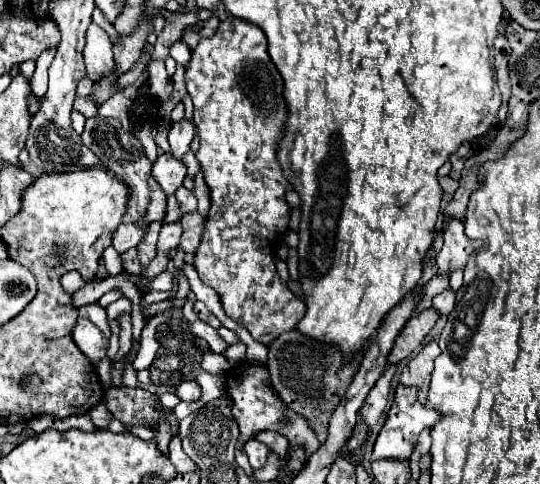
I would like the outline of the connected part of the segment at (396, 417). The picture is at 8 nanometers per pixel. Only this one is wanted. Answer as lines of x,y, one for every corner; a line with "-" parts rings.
398,385
394,405
388,411
386,423
378,433
378,439
376,439
376,445
374,445
374,451
372,451
372,461
378,461
378,459
404,459
404,461
410,461
414,445
418,443
418,435
424,429
432,429
438,423
438,419
440,419
438,411
426,409
424,405
418,403
414,387

